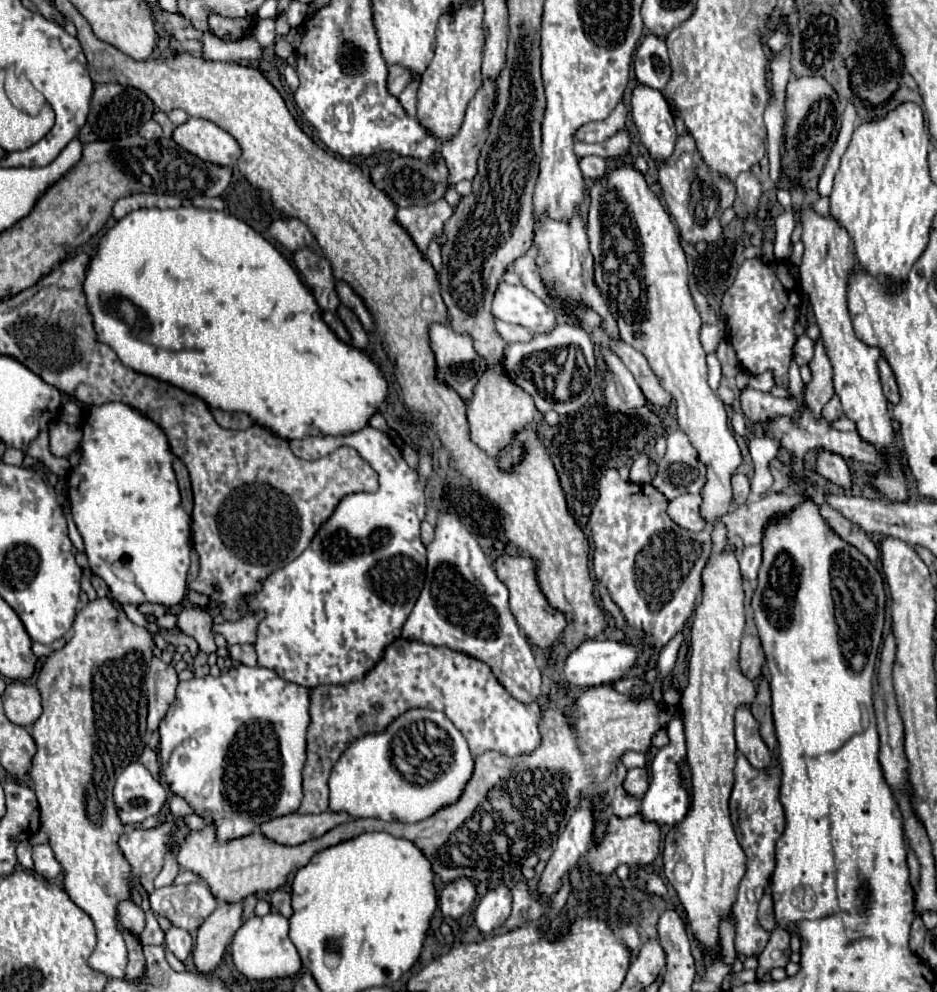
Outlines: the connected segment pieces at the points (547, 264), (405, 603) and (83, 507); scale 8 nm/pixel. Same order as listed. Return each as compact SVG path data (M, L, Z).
M577 214L577 218L573 218L569 224L553 222L549 218L539 220L535 224L533 244L539 250L537 258L541 258L541 278L545 278L545 282L549 282L549 286L553 286L557 294L569 294L569 298L581 298L581 302L589 302L589 306L593 306L593 310L597 310L597 314L601 314L601 318L609 322L609 330L613 330L613 334L617 334L619 338L615 320L609 314L609 306L605 306L605 298L601 298L601 294L597 294L597 288L593 286L593 256L589 254L583 218Z
M365 426L363 430L345 436L307 436L291 442L293 454L305 460L325 456L339 446L355 448L373 466L379 474L379 490L373 494L357 492L341 498L329 520L313 536L307 550L287 566L271 572L261 582L259 592L245 596L245 608L249 612L267 612L267 618L257 626L255 650L259 666L305 688L361 680L381 660L387 644L401 636L401 628L419 598L427 568L425 546L419 538L419 524L425 518L425 486L419 480L419 474L405 464L393 440L373 426Z
M107 402L89 408L83 422L81 462L69 474L71 516L85 542L89 568L95 576L105 580L113 600L117 600L119 604L141 606L145 602L157 602L171 608L185 596L185 578L191 564L189 554L193 548L191 518L181 508L173 462L175 454L169 448L165 432L139 410L123 402Z

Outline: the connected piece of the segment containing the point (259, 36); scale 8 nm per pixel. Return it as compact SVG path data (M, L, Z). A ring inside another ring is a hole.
M269 18L269 20L261 20L257 24L257 34L255 34L255 40L265 48L265 46L271 46L275 42L275 20Z

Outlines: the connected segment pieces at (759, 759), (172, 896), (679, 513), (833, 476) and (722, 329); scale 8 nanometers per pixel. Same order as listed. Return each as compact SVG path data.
M739 706L735 714L735 740L737 748L755 768L763 770L769 766L771 752L759 734L759 722L755 720L749 706Z
M203 882L185 884L185 886L167 886L163 892L165 892L165 898L161 900L159 914L163 914L171 924L185 928L189 932L197 930L203 924L203 920L217 908L217 900L213 898L213 894L209 894L209 888Z
M683 494L681 498L675 498L669 504L667 514L681 528L691 530L691 532L701 532L705 528L705 520L699 514L699 506L701 506L699 494Z
M819 452L817 454L817 472L821 476L825 476L827 480L831 480L833 484L841 486L843 490L851 490L851 486L853 486L849 466L839 454Z
M721 316L715 326L703 324L703 328L701 328L701 342L703 342L705 352L707 352L707 354L713 354L713 352L717 350L719 340L725 338L727 332L729 332L729 324L727 324L727 318L725 318L725 316Z

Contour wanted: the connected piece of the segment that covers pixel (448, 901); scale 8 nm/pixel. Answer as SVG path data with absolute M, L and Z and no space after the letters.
M457 878L449 882L439 896L441 912L445 918L457 920L473 906L475 898L477 898L475 884L469 878Z

